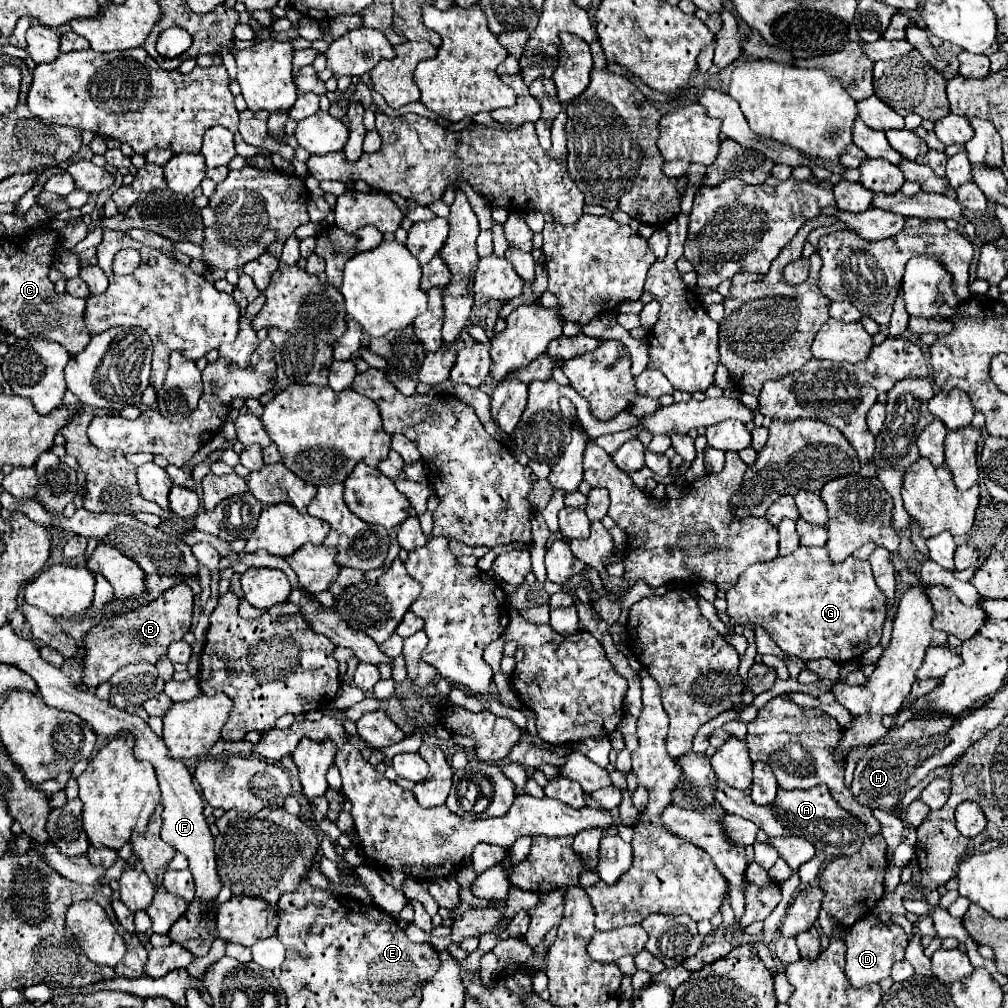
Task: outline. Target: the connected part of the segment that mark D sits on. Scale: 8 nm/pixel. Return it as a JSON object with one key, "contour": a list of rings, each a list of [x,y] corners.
{"contour":[[[869,916],[863,920],[857,920],[857,924],[847,928],[845,946],[847,946],[847,964],[845,964],[845,976],[847,982],[853,988],[863,988],[873,982],[881,982],[891,974],[893,960],[899,962],[905,956],[905,948],[909,944],[909,936],[905,930],[893,922],[881,922],[877,916]]]}

